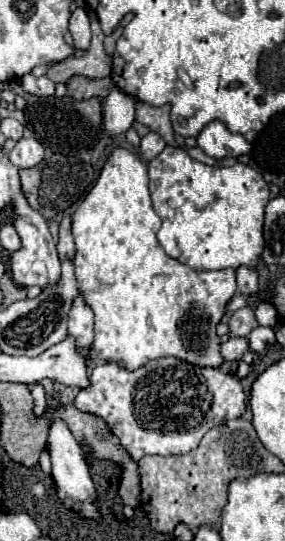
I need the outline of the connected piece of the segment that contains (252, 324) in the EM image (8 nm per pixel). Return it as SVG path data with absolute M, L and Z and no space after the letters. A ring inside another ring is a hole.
M246 306L246 308L240 308L236 310L230 320L228 320L228 332L230 332L230 338L236 338L236 336L248 336L254 328L256 328L256 318L254 318L254 310L252 306Z

